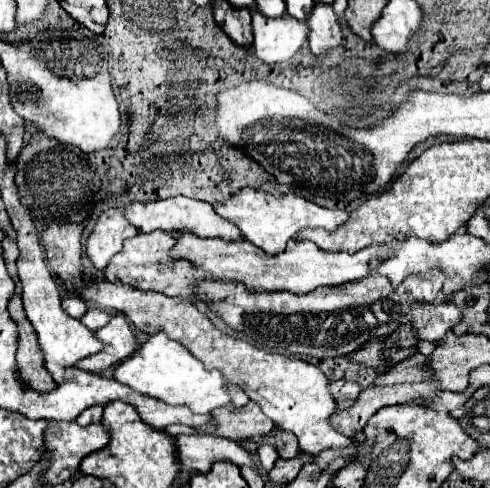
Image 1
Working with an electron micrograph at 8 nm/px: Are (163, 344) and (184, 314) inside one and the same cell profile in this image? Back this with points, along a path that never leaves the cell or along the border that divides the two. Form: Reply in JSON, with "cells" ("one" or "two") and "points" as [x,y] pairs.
{"cells":"two","points":[[148,336],[163,332],[169,335],[169,337],[180,341],[206,368],[221,371],[229,385]]}

